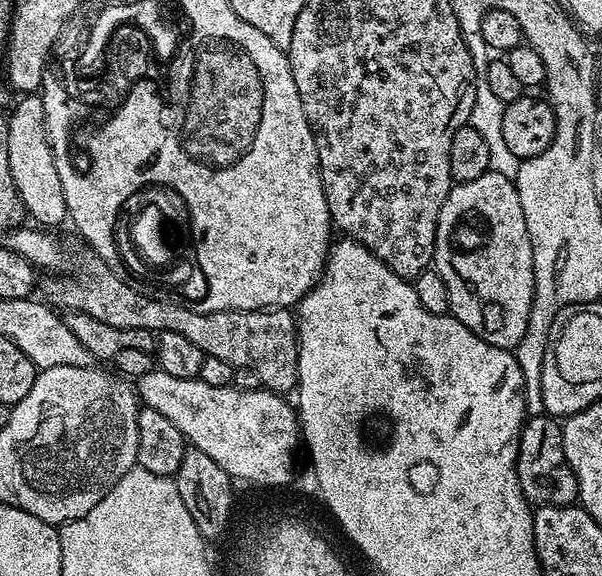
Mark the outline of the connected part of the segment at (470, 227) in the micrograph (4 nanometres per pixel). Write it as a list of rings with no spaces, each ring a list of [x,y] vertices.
[[[488,170],[481,174],[481,178],[473,178],[464,184],[456,183],[451,189],[451,193],[445,198],[445,202],[439,211],[439,221],[437,222],[437,234],[435,235],[435,259],[433,261],[434,271],[439,271],[439,276],[443,279],[443,288],[447,291],[447,304],[450,315],[456,316],[473,334],[485,338],[498,348],[515,349],[525,338],[525,328],[529,326],[529,314],[531,313],[531,303],[535,300],[535,267],[533,266],[533,246],[525,226],[525,210],[521,210],[521,198],[515,189],[515,181],[506,176]]]

